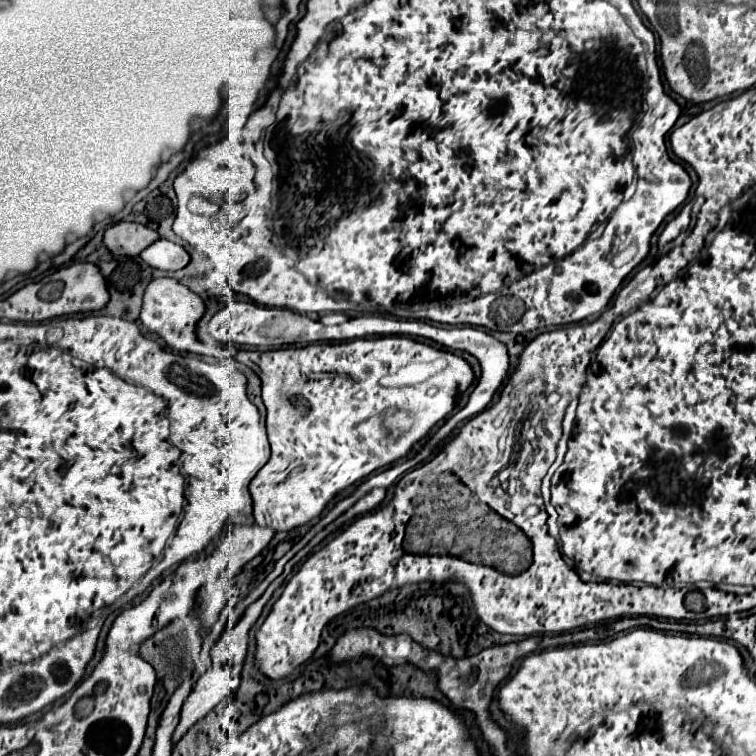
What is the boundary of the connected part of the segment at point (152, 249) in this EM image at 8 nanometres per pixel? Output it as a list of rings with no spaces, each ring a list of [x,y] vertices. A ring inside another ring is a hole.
[[[159,239],[153,245],[149,245],[147,249],[143,249],[141,259],[149,267],[161,269],[161,271],[179,271],[179,269],[187,267],[187,263],[191,261],[189,253],[181,245],[171,243],[167,239]]]

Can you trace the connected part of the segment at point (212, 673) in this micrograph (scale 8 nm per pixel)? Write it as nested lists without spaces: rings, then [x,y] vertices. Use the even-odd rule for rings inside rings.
[[[233,627],[223,633],[223,637],[217,641],[217,645],[211,649],[211,667],[195,681],[189,697],[185,699],[183,703],[183,709],[181,709],[181,721],[173,733],[173,745],[189,731],[189,727],[193,727],[199,719],[203,719],[213,707],[217,707],[219,703],[223,703],[227,699],[227,695],[231,695],[237,687],[239,687],[239,681],[241,681],[241,667],[243,667],[243,659],[247,655],[247,649],[243,645],[243,639],[233,631]],[[227,645],[235,645],[237,649],[227,649]]]

